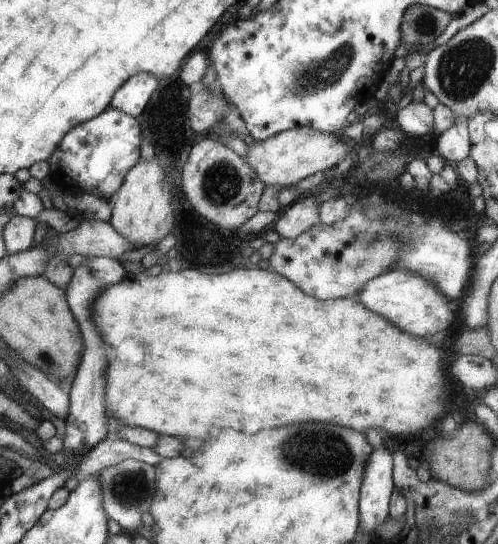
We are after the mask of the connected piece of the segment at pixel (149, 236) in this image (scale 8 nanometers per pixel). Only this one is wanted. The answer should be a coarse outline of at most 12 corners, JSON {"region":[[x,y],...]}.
{"region":[[139,159],[110,202],[108,222],[138,247],[175,223],[173,183]]}

